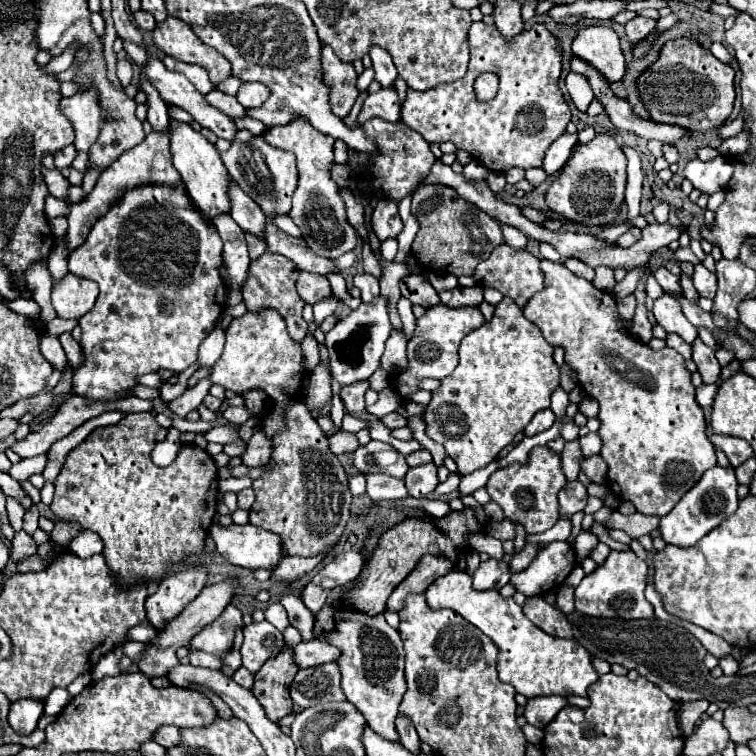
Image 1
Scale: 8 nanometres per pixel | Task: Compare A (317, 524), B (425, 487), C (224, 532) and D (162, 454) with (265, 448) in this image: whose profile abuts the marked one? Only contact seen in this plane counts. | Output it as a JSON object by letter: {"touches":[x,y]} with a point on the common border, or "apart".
{"A":{"touches":[271,452]},"B":"apart","C":"apart","D":"apart"}

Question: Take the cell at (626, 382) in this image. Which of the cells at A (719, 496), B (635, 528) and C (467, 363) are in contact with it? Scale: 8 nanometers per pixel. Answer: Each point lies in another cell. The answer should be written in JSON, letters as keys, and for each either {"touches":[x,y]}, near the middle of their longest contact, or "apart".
{"A":{"touches":[688,490]},"B":{"touches":[647,513]},"C":{"touches":[536,327]}}

